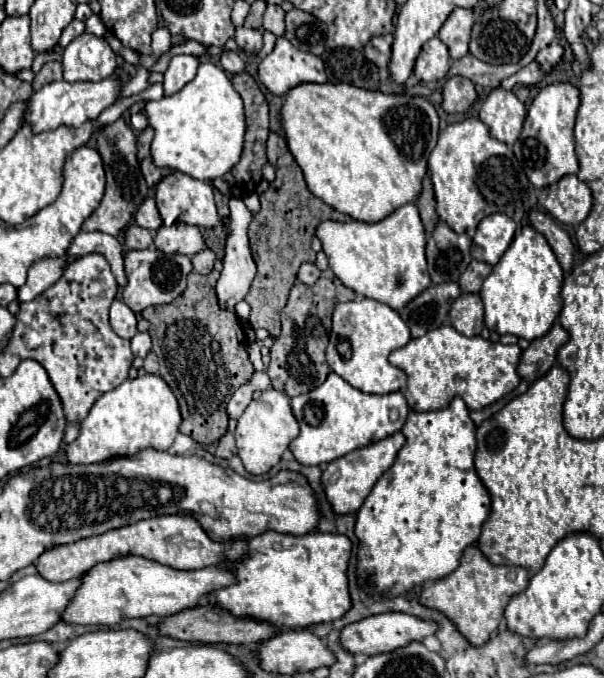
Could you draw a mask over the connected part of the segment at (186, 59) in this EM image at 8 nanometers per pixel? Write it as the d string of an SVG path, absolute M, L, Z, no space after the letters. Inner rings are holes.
M173 56L163 80L165 96L179 92L191 78L195 78L197 66L199 66L197 56Z

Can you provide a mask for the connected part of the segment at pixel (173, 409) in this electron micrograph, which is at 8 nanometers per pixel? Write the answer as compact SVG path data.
M145 374L135 380L125 380L111 392L105 392L81 422L77 440L67 446L69 464L95 464L111 458L135 456L139 450L153 448L169 450L181 424L181 412L175 394L161 376Z

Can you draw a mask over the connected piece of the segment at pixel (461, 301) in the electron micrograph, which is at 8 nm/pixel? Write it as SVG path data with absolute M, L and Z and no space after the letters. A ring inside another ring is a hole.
M461 294L449 310L449 320L463 336L477 336L483 330L483 302L479 294Z

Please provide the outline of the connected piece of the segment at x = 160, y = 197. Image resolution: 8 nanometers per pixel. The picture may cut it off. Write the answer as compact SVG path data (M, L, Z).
M173 172L173 174L165 176L155 186L155 202L157 202L159 214L161 214L165 226L183 222L183 224L193 224L193 226L201 226L201 228L213 228L221 222L221 218L217 214L215 198L213 198L213 186L209 182L195 180L181 172Z

